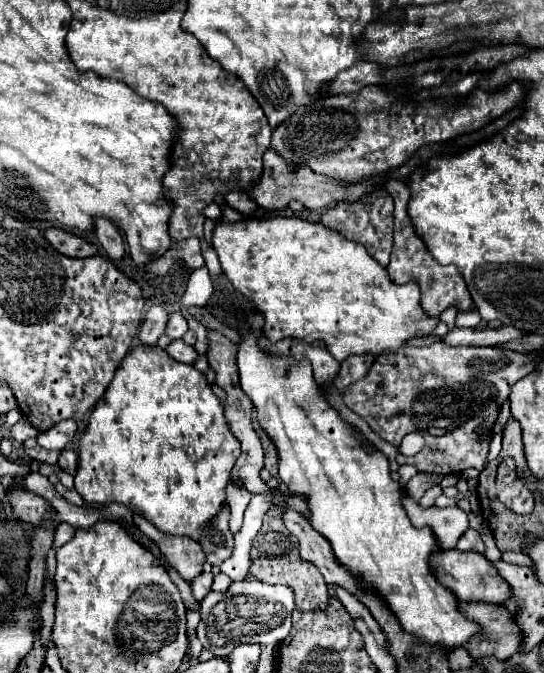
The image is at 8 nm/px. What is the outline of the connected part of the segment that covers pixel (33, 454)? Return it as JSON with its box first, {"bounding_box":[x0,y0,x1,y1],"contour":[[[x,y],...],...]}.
{"bounding_box":[23,445,59,465],"contour":[[[39,445],[33,447],[33,449],[27,449],[27,447],[23,447],[23,449],[25,449],[25,453],[27,453],[31,459],[41,461],[41,463],[51,463],[51,465],[55,465],[55,463],[57,463],[57,457],[59,457],[59,451],[47,451],[47,449],[41,449]]]}

